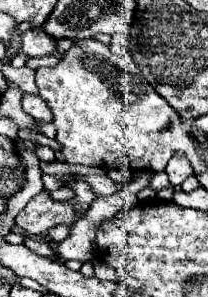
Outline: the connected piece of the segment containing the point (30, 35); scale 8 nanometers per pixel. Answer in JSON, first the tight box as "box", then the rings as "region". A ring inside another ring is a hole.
{"box":[17,29,55,57],"region":[[[31,29],[21,35],[21,47],[17,49],[19,55],[27,57],[41,57],[55,53],[55,39],[51,39],[43,29]]]}

